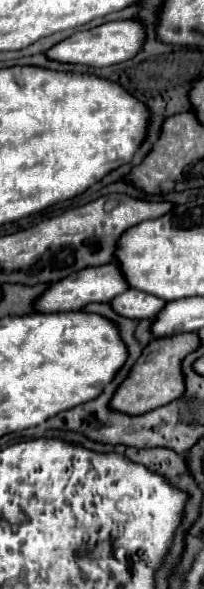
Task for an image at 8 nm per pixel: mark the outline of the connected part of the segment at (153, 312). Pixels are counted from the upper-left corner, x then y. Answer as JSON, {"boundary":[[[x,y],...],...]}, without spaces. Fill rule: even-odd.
{"boundary":[[[133,288],[127,290],[127,294],[121,294],[119,298],[111,300],[111,306],[127,318],[153,318],[165,308],[165,304],[165,300]]]}

